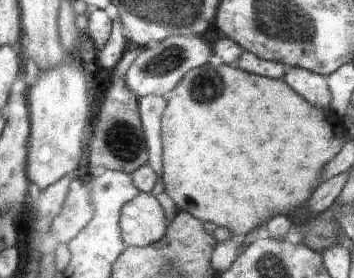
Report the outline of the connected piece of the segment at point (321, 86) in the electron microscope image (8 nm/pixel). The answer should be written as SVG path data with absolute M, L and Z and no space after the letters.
M294 66L284 74L284 81L296 93L300 93L310 105L329 109L331 93L327 86L327 79L322 74Z

